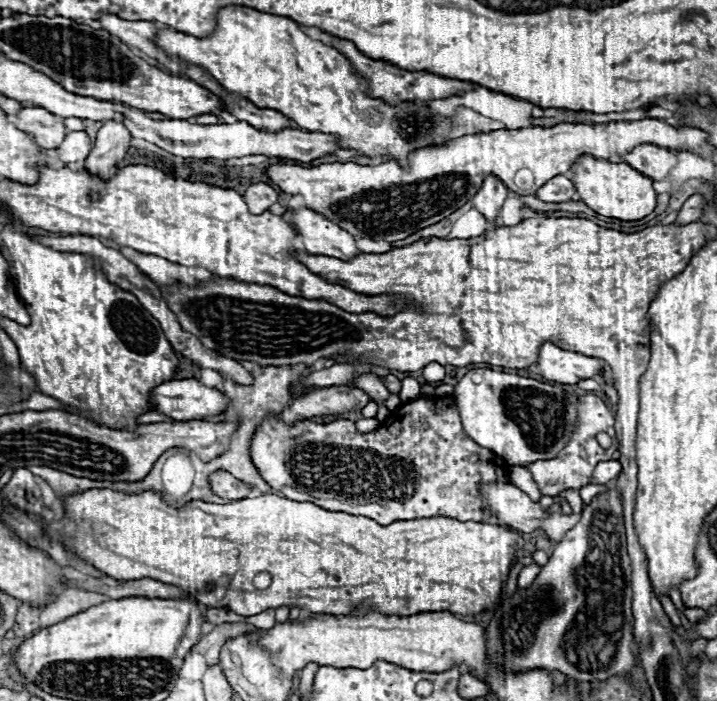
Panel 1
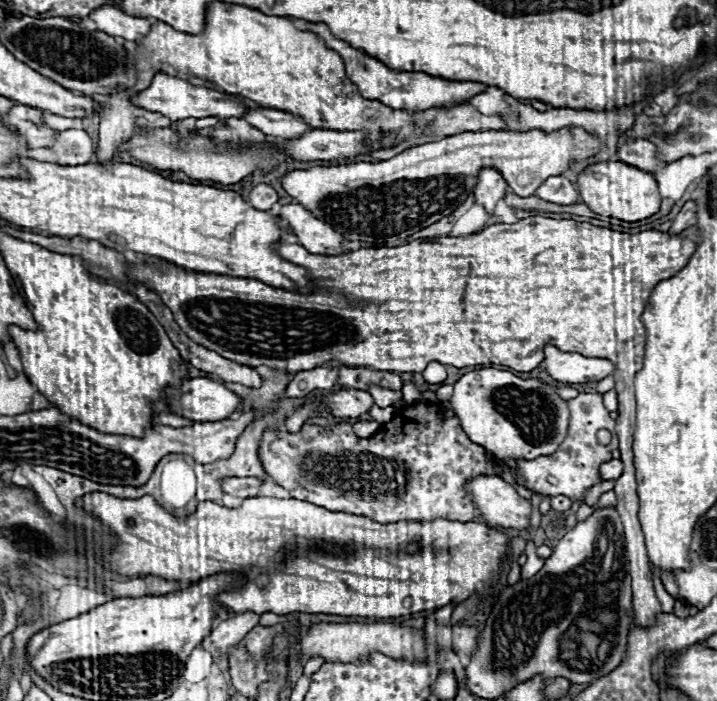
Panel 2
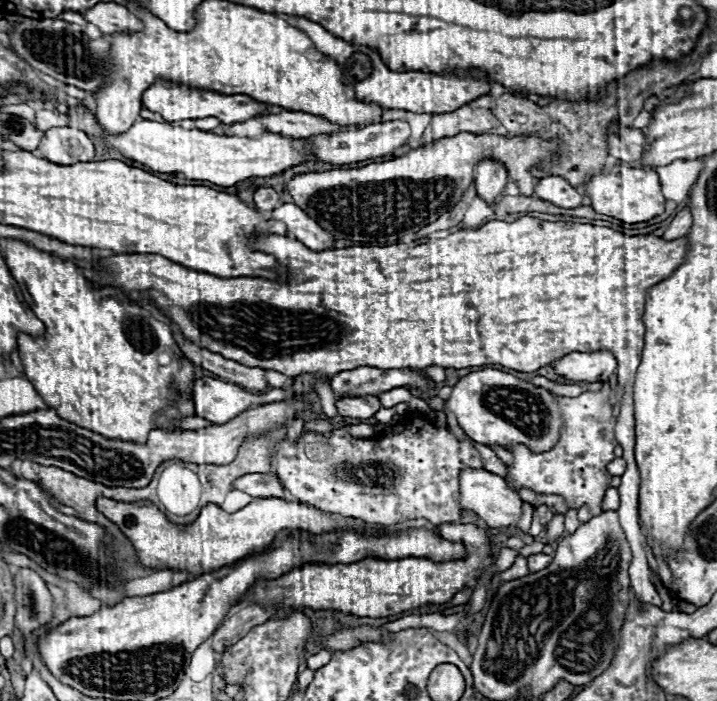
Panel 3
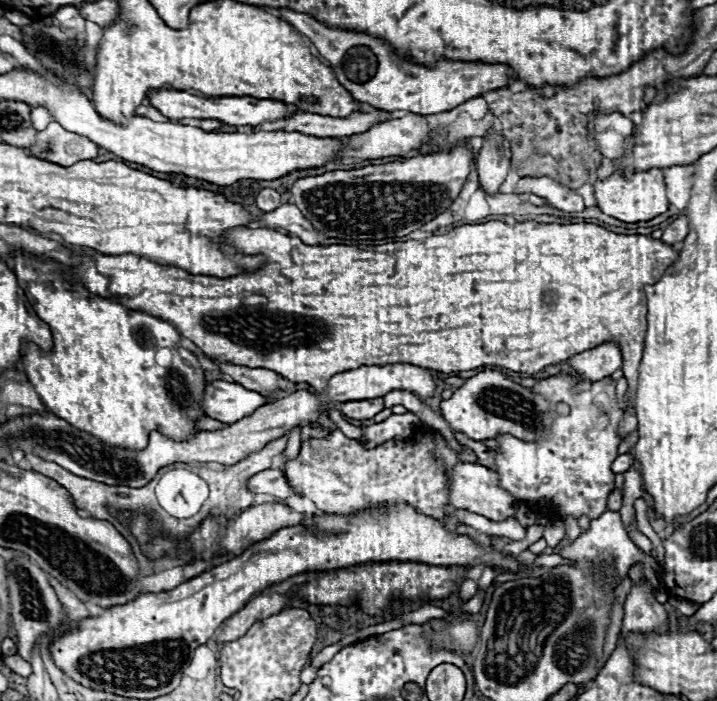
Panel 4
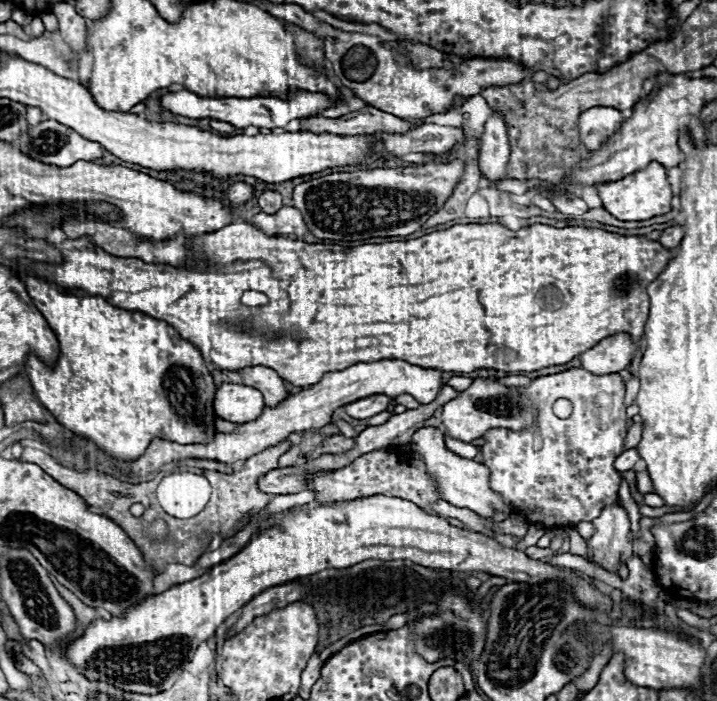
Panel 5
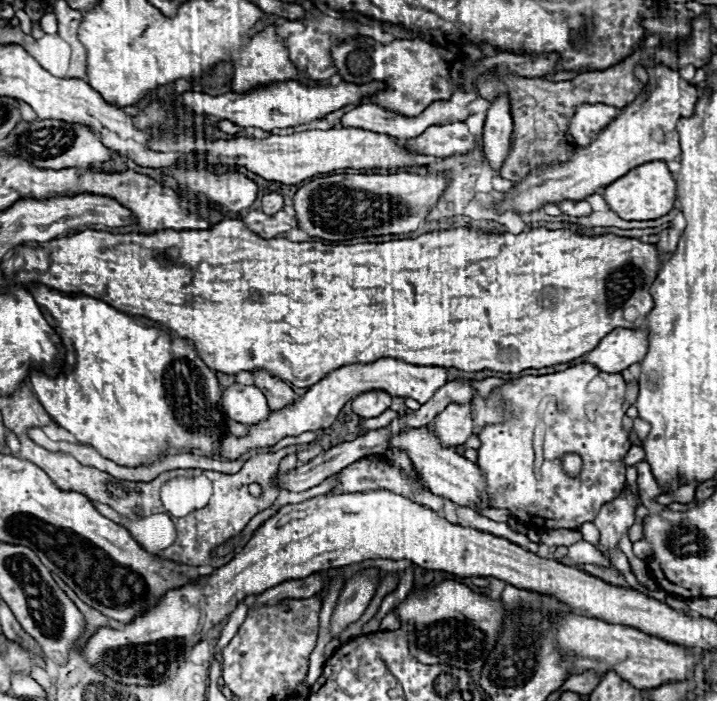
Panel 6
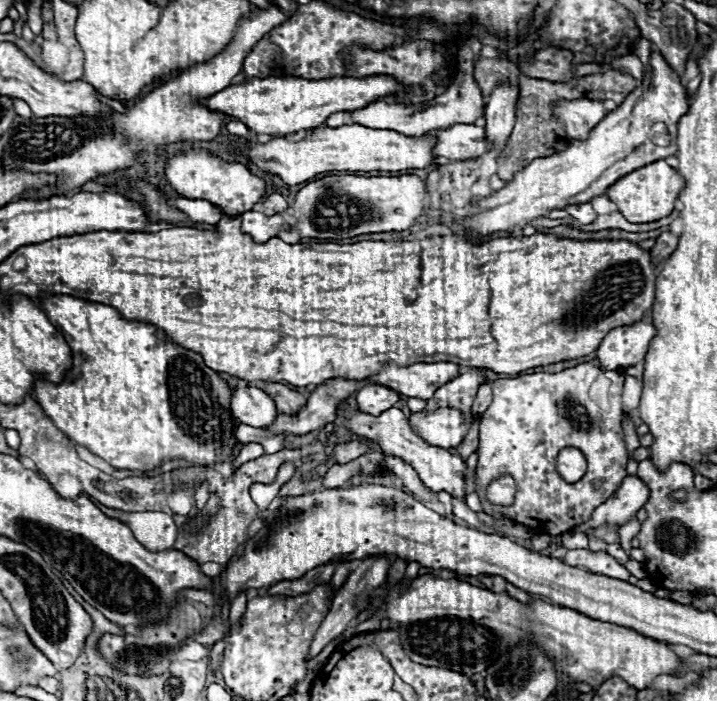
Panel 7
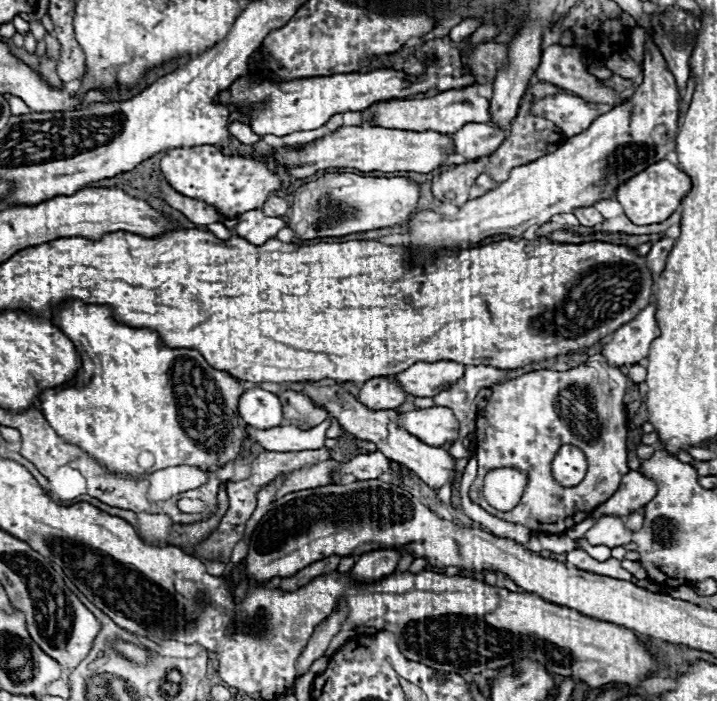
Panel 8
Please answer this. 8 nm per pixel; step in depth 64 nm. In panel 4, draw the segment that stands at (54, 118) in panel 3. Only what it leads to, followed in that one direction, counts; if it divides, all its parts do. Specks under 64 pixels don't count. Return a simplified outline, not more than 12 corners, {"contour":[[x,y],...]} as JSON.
{"contour":[[32,108],[30,118],[36,130],[52,122],[50,112]]}

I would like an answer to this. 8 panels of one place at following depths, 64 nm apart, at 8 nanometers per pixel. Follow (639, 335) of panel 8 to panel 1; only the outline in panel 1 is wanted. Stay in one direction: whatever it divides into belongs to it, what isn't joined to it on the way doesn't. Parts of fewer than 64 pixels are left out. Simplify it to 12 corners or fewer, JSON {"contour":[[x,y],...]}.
{"contour":[[542,344],[536,366],[560,384],[600,376],[608,364]]}

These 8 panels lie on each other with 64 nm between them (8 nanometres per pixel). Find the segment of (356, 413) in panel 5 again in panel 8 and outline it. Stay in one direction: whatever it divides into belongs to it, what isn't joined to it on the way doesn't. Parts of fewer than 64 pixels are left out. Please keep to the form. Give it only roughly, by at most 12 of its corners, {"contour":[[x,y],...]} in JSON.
{"contour":[[378,376],[358,400],[372,410],[396,410],[406,402],[398,382]]}

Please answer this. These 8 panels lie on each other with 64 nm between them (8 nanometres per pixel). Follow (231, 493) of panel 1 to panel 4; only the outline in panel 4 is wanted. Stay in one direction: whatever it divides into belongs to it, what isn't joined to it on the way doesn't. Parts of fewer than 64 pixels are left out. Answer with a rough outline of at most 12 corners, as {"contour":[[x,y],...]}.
{"contour":[[270,468],[250,478],[254,494],[280,500],[296,494],[282,468]]}

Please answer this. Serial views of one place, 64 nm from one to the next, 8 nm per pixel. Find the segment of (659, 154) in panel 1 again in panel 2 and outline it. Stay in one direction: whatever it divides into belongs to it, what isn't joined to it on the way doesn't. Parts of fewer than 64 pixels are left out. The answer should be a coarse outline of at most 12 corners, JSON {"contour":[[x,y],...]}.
{"contour":[[648,138],[618,142],[616,158],[652,174],[666,166]]}

